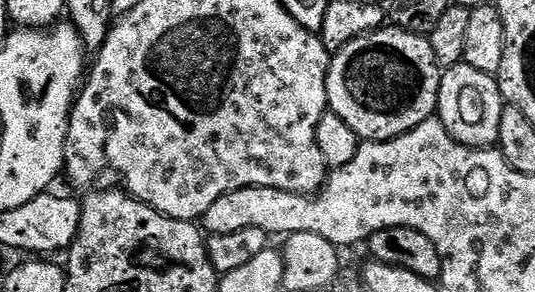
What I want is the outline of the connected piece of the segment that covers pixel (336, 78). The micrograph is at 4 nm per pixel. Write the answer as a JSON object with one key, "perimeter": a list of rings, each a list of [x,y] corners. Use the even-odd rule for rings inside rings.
{"perimeter":[[[383,26],[331,55],[326,102],[329,111],[352,126],[359,141],[395,140],[437,113],[442,74],[427,37]]]}

